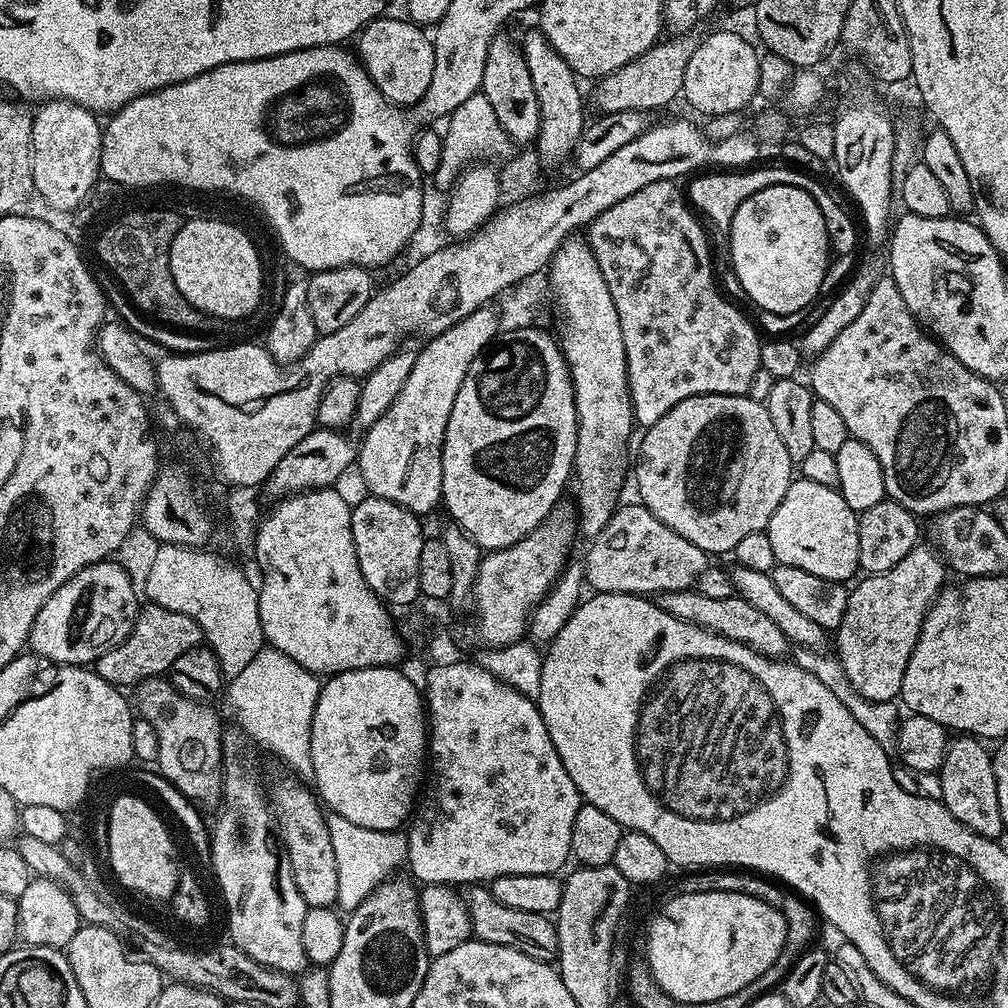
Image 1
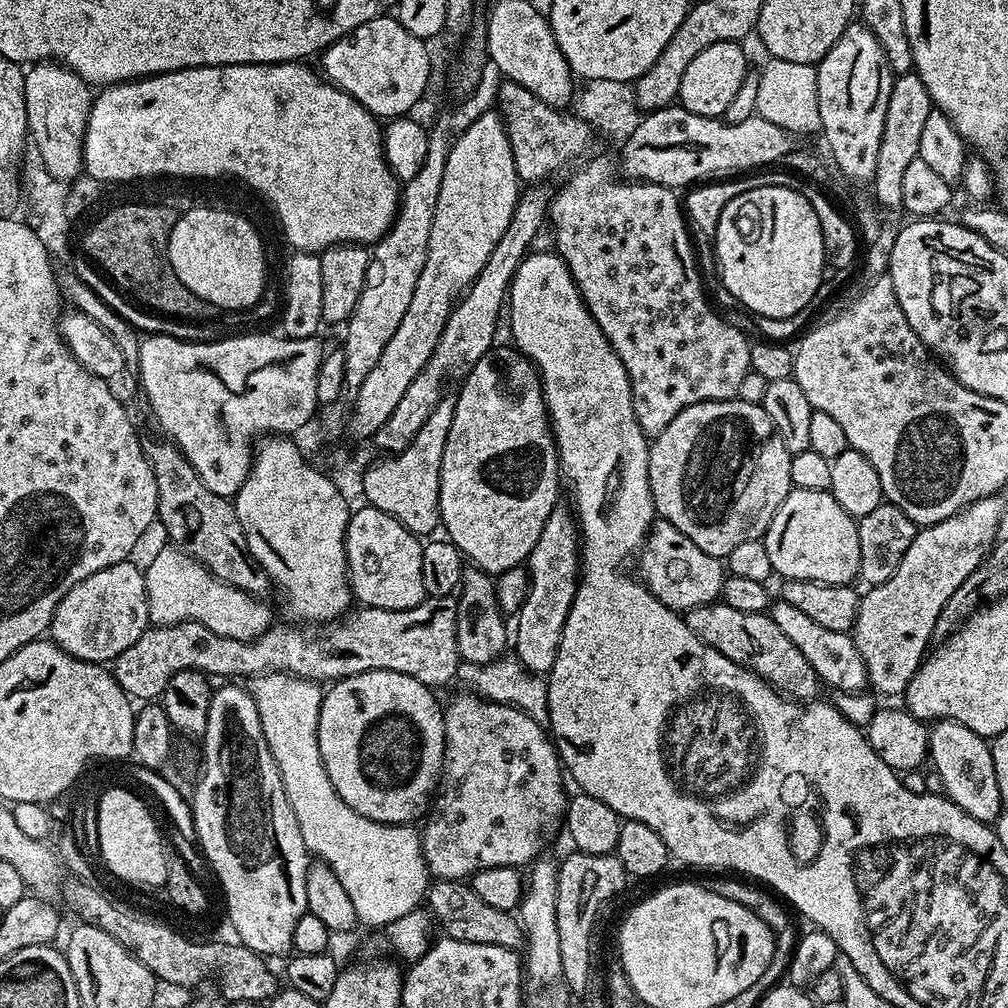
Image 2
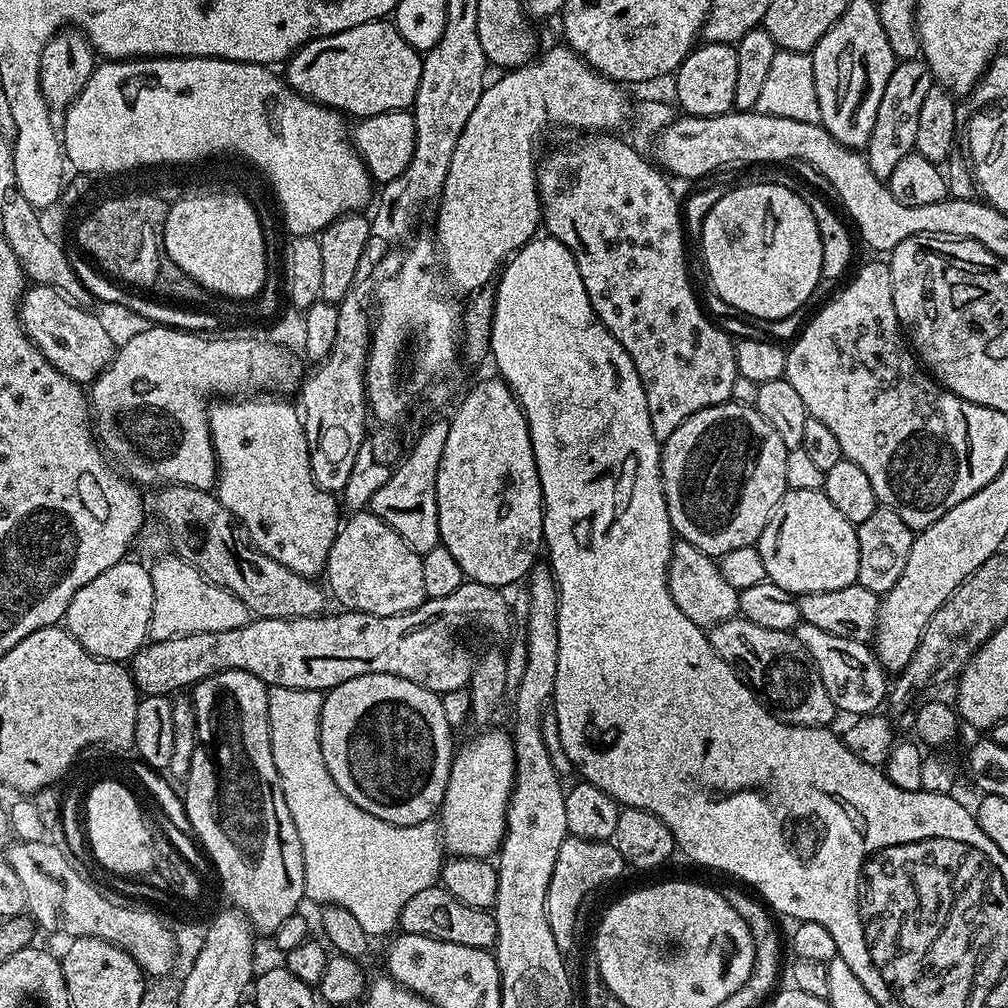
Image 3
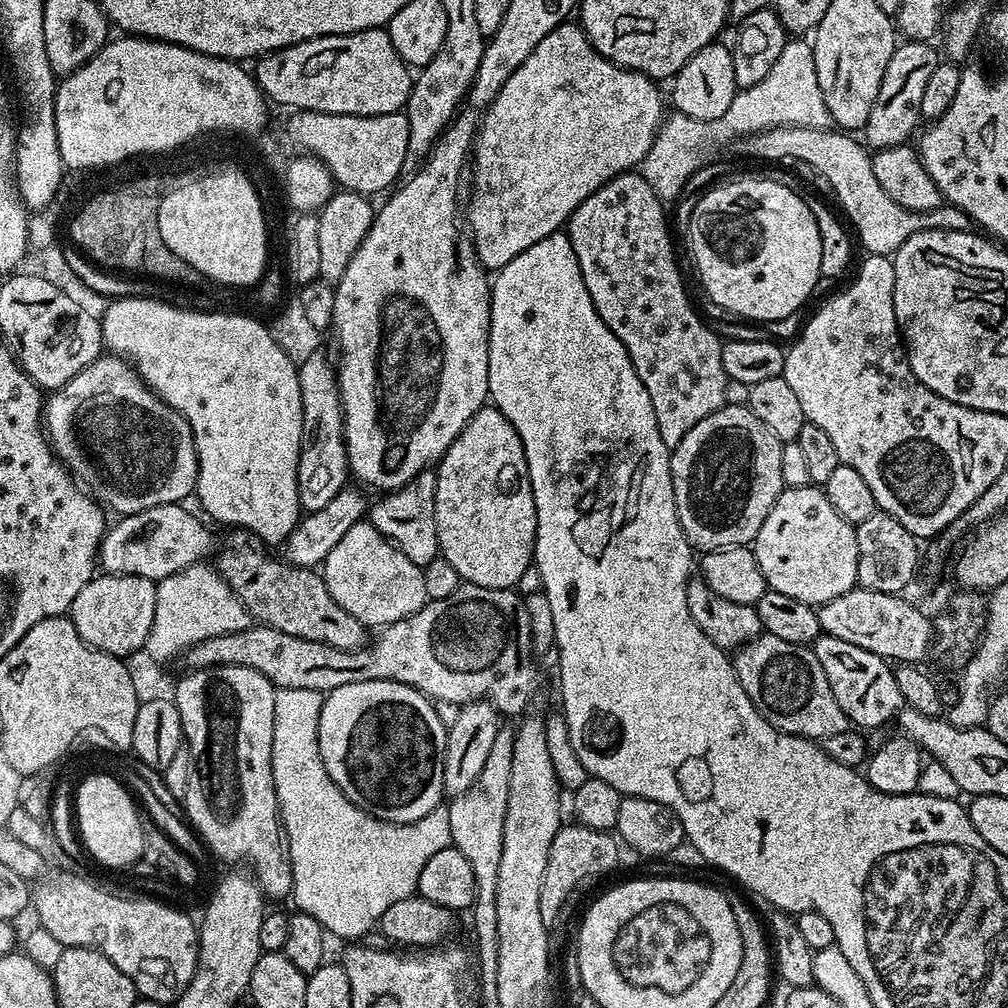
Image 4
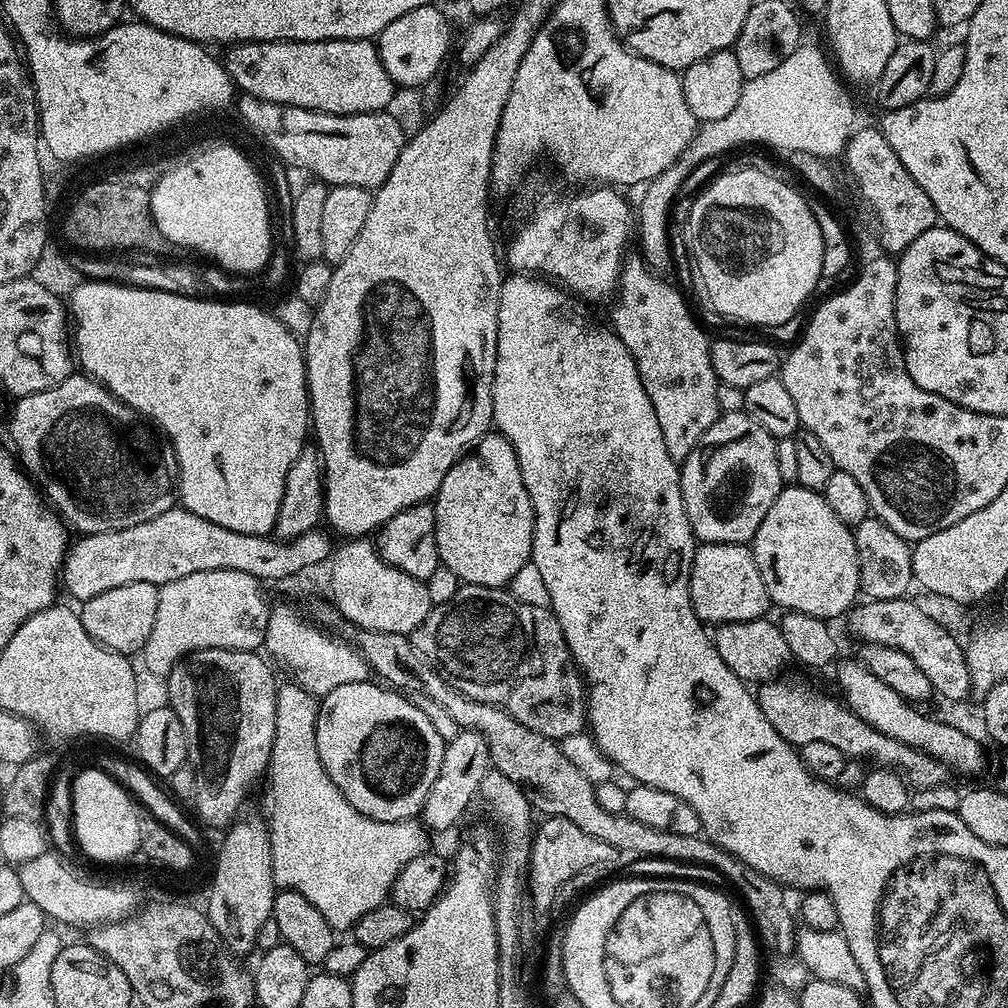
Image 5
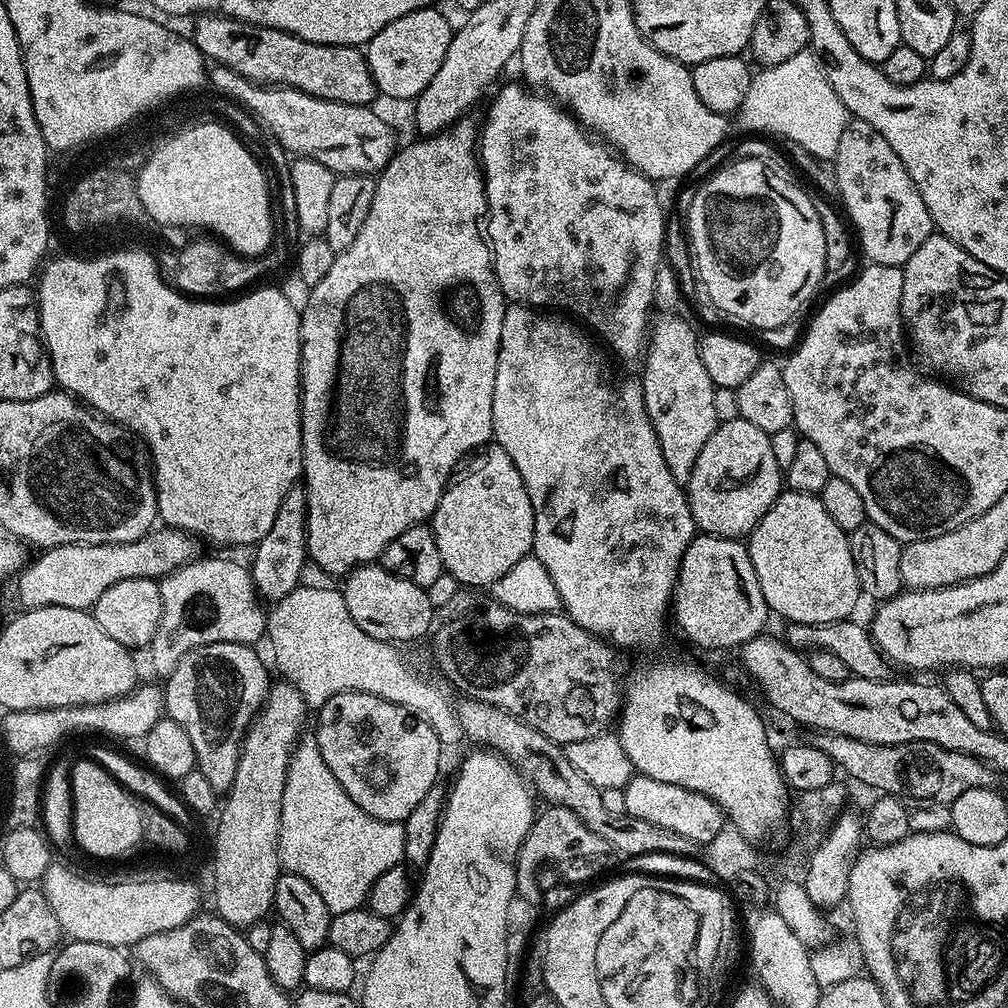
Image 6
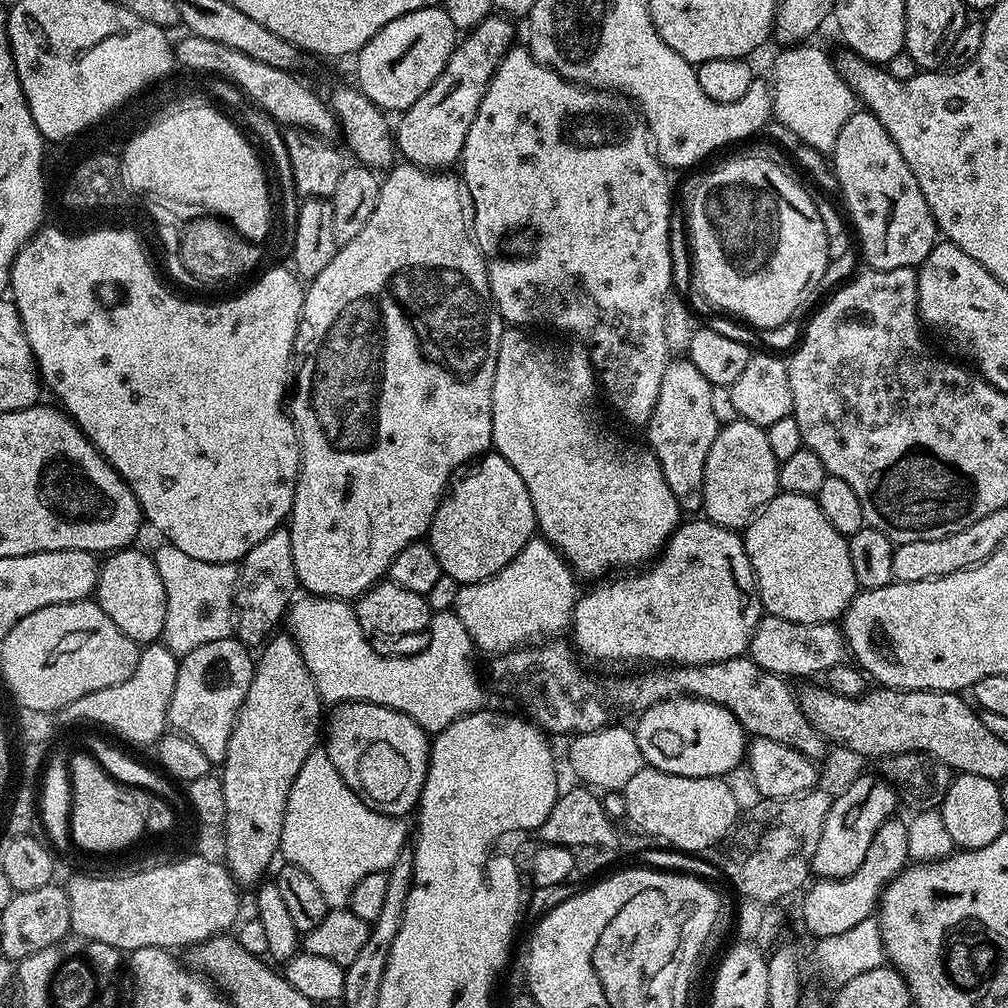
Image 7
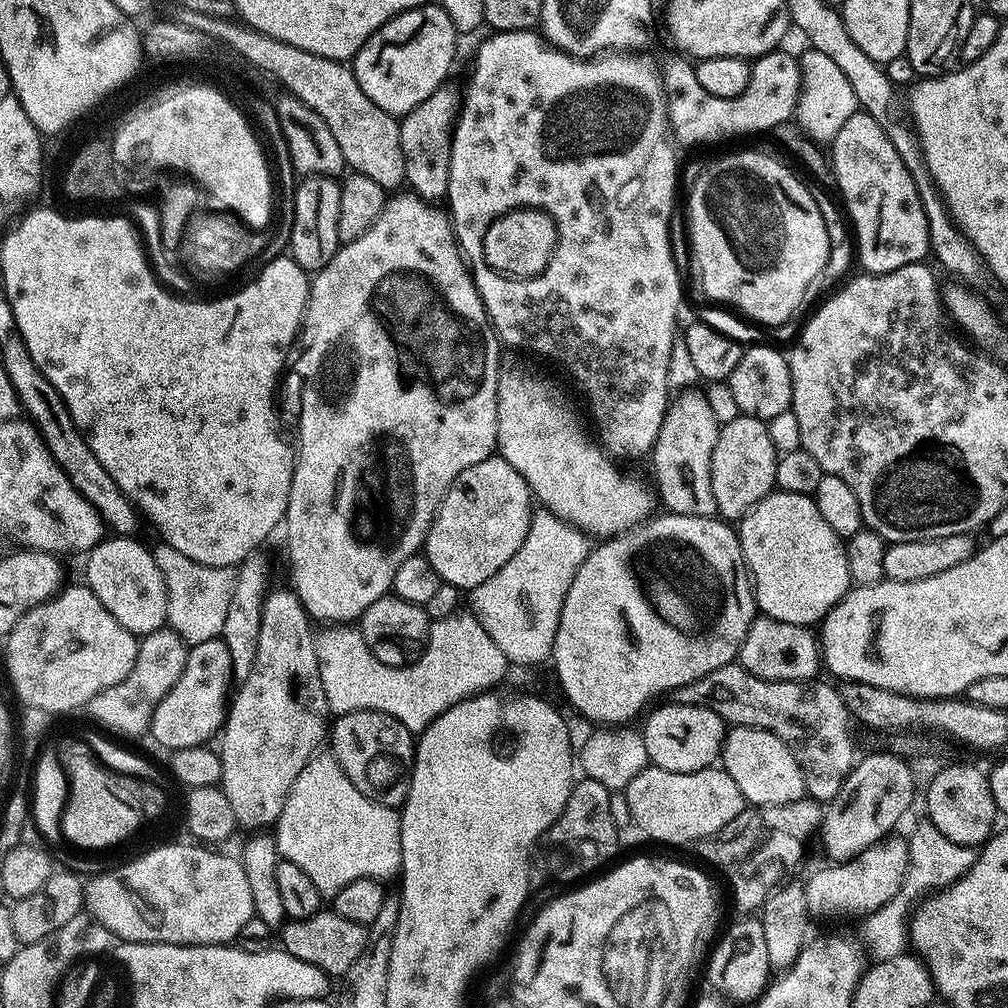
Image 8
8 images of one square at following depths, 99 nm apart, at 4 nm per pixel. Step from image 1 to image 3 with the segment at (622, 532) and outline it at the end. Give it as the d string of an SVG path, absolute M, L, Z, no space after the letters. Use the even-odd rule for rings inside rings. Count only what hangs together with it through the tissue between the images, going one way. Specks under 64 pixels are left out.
M677 539L672 546L672 561L668 567L668 589L682 614L705 630L732 619L740 611L740 593L726 578L722 578L719 563L702 550Z

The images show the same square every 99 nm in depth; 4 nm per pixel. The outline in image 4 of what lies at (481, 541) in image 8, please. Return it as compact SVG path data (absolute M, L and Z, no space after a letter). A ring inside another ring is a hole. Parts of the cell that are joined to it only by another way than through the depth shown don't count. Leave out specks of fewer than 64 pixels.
M494 406L480 408L478 414L474 414L474 418L470 418L470 422L464 427L462 434L458 434L458 438L454 438L454 442L446 450L446 454L435 465L434 471L436 473L434 522L438 526L438 542L440 543L442 559L450 562L450 566L454 566L454 570L458 570L461 581L486 586L487 588L512 588L519 585L524 571L533 567L534 564L536 554L536 507L534 506L534 494L530 486L530 474L526 466L526 454L522 446L522 438L518 438L514 425Z

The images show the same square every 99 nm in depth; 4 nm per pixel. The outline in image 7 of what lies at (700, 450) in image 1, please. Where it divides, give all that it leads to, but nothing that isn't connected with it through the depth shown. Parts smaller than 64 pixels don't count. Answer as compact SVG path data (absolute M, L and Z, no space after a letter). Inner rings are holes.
M736 419L733 424L725 424L714 438L714 446L710 446L710 454L706 454L706 470L704 471L704 506L703 515L718 526L743 530L752 523L756 513L765 508L778 494L780 469L774 453L766 443L764 429L754 426L745 420Z

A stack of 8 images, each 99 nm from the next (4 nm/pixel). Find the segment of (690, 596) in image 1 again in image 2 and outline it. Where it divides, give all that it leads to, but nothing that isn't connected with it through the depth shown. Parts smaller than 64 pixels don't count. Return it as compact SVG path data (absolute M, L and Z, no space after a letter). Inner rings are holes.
M717 602L700 604L683 613L683 618L686 626L701 642L730 658L730 662L762 678L781 696L797 702L817 699L819 692L816 691L822 688L822 681L816 675L814 666L810 666L810 662L806 662L806 657L802 655L802 650L798 650L798 646L794 646L794 642L790 642L790 638L786 638L778 626L774 626L768 612L746 614L746 610L734 610L734 606Z

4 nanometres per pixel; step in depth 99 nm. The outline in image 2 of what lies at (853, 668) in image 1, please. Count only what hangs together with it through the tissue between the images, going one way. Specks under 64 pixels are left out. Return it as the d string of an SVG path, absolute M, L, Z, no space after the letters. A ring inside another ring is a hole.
M997 494L976 500L942 522L921 527L914 542L910 542L910 550L906 550L902 562L898 562L898 570L894 570L894 574L890 574L886 582L871 585L867 589L868 593L864 592L859 597L856 621L850 629L850 635L858 646L858 654L862 654L862 662L866 662L866 674L873 693L881 697L903 697L910 686L910 678L914 678L937 635L936 623L943 614L943 608L954 592L974 574L998 540L996 531L999 530L1000 519L1004 516L1002 497L1003 495Z

